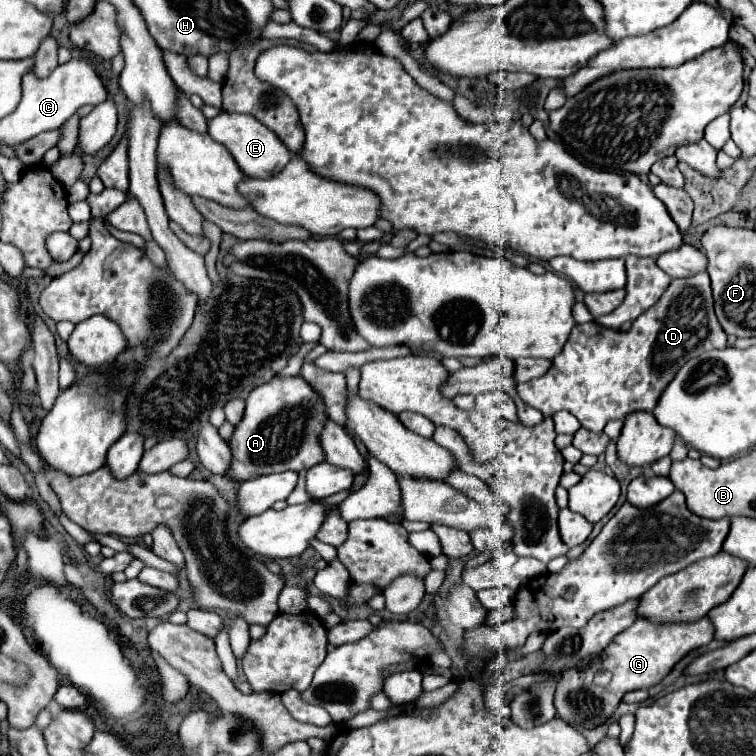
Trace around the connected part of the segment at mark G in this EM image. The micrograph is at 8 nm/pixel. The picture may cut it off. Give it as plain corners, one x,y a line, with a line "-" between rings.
708,616
692,624
654,624
646,618
638,618
626,632
620,632
604,650
604,656
588,668
564,672
564,680
558,684
554,706
558,714
570,724
582,728
594,728
606,722
618,708
622,696
630,690
650,688
658,684
674,664
690,650
706,646
714,638
714,626

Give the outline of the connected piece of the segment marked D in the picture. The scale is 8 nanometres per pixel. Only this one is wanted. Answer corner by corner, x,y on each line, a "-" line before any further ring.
698,272
690,278
674,278
666,288
662,298
646,310
638,320
632,322
630,332
618,332
610,328
602,328
596,322
576,324
564,350
552,360
552,368
530,382
518,384
518,396
540,410
544,416
552,416
560,410
572,412
580,424
592,432
602,432
608,420
624,420
624,416
632,412
652,412
658,396
664,392
668,382
674,378
678,368
686,364
686,360
700,356
702,352
726,348
726,334
718,326
714,306
712,306
712,290
708,272

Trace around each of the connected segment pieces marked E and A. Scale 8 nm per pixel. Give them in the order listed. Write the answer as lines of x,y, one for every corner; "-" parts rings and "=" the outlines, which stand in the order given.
220,112
216,118
208,120
208,134
216,142
224,144
230,150
230,154
238,162
240,170
248,178
268,178
276,166
278,166
278,172
280,172
290,160
290,152
278,140
278,136
274,136
274,132
270,132
262,122
258,122
256,118
246,116
246,114
=
274,376
270,378
266,384
260,384
258,388
254,388
250,392
250,396
246,398
246,412
242,422
236,426
234,436
230,440
230,448
232,448
232,468
228,472
228,478
234,480
252,480
258,476
266,476
266,474
274,474
274,472
284,472
284,470
308,470
320,462
324,462
324,450
320,446
320,434
324,430
324,424
328,420
326,414
326,406
320,398
320,394
314,392
314,388
302,378
302,376

